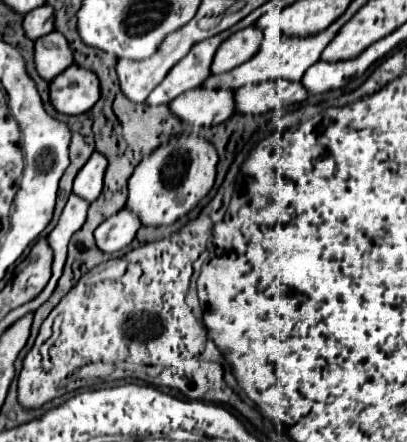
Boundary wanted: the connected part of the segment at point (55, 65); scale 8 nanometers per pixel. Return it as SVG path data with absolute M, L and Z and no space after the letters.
M53 30L47 36L35 40L35 66L41 78L51 82L71 64L73 64L73 52L61 32Z

